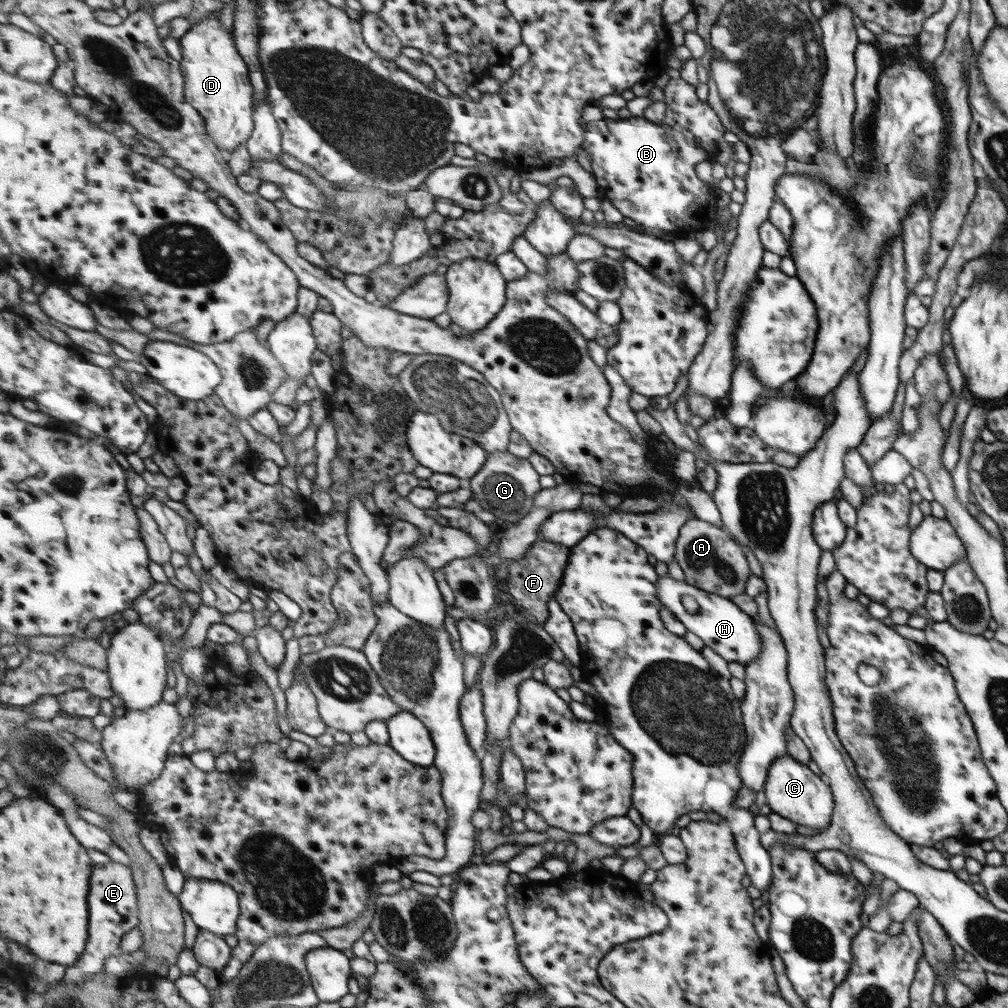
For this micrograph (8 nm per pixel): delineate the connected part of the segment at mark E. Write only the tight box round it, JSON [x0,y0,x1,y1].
[61,861,140,984]

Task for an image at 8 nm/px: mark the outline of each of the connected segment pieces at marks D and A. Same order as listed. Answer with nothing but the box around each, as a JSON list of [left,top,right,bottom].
[[181,13,255,154],[674,518,750,599]]

